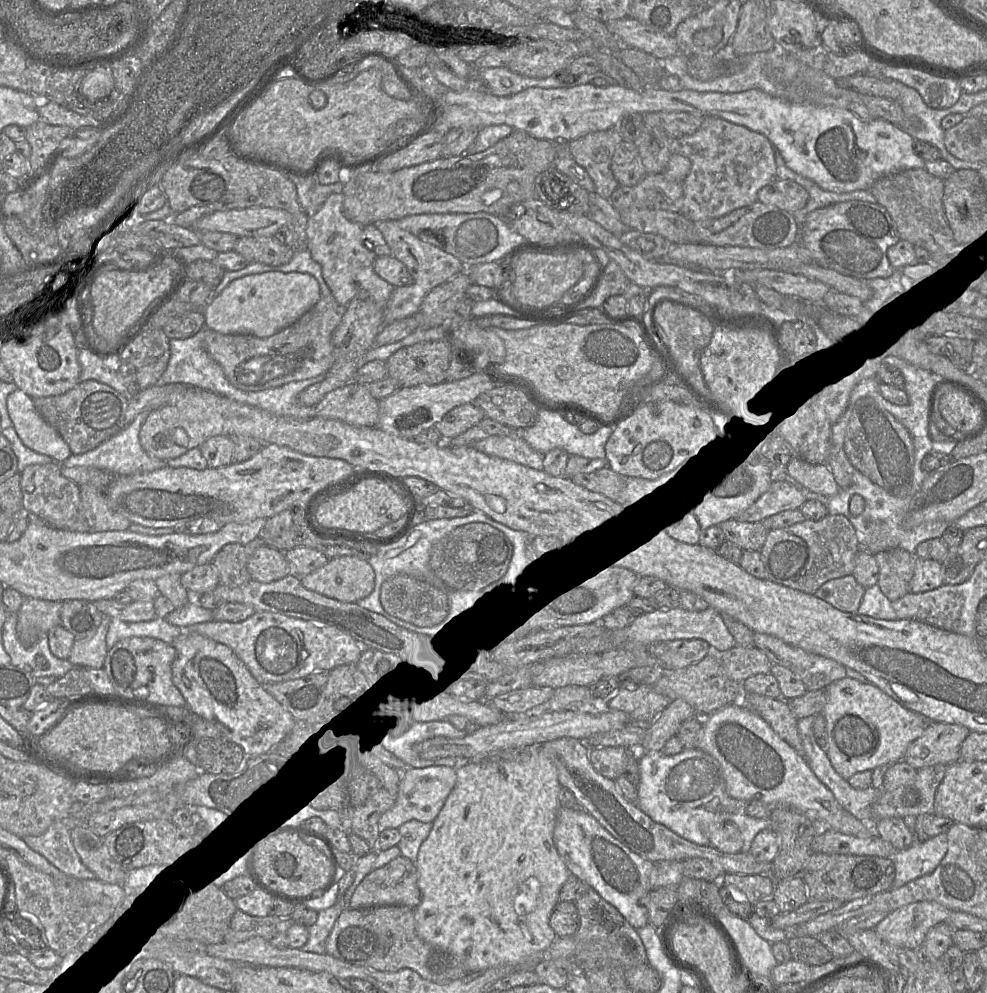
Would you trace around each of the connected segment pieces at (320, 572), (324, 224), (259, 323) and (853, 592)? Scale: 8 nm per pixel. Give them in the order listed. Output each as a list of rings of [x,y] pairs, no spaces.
[[[355,556],[329,559],[327,564],[300,578],[308,590],[341,602],[357,603],[375,587],[375,573],[365,560]]]
[[[342,193],[331,194],[307,225],[306,249],[320,264],[323,278],[335,300],[347,306],[359,293],[369,295],[376,304],[386,307],[394,287],[377,275],[374,270],[375,253],[364,245],[363,227],[343,215]]]
[[[264,272],[233,280],[203,309],[205,326],[225,335],[252,335],[267,338],[290,326],[321,298],[318,281],[299,272]]]
[[[850,574],[825,582],[814,595],[841,611],[858,613],[865,589]]]

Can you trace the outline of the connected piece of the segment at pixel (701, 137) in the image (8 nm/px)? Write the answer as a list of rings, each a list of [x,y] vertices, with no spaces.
[[[705,117],[699,129],[688,136],[672,139],[671,154],[687,157],[691,169],[683,181],[683,203],[680,213],[691,221],[717,218],[748,206],[757,200],[758,191],[777,179],[774,147],[762,134],[720,117]]]

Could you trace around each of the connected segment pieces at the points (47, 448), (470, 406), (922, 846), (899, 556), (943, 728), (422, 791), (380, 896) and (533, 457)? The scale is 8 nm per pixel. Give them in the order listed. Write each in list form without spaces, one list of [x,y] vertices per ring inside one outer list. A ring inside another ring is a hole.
[[[20,389],[7,397],[7,411],[13,427],[23,444],[58,463],[72,452],[60,434],[36,410],[33,398]]]
[[[466,403],[447,412],[444,417],[435,424],[435,427],[445,442],[478,424],[485,417],[484,411],[475,403]]]
[[[947,833],[927,841],[915,841],[910,847],[893,855],[895,878],[893,888],[899,888],[921,876],[932,873],[948,850]]]
[[[901,548],[875,554],[879,568],[878,585],[886,597],[896,601],[910,591],[914,575],[916,555]]]
[[[927,722],[923,734],[908,746],[902,761],[916,770],[961,760],[961,745],[970,731],[958,724]]]
[[[449,766],[411,767],[400,771],[402,772],[402,778],[399,783],[395,804],[380,817],[378,822],[380,832],[389,828],[398,829],[403,823],[413,819],[421,822],[433,822],[457,781],[456,769]]]
[[[400,855],[388,864],[370,872],[355,889],[349,907],[361,910],[380,906],[406,906],[415,909],[422,901],[416,864]]]
[[[520,434],[490,436],[476,442],[475,448],[487,455],[543,470],[545,454],[534,450]]]

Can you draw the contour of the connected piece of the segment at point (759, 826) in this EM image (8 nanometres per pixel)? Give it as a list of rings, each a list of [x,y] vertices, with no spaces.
[[[699,748],[684,749],[671,756],[662,751],[648,752],[638,756],[638,763],[637,805],[654,822],[664,825],[685,840],[709,846],[709,825],[732,822],[743,839],[741,852],[748,853],[756,835],[770,828],[769,819],[748,816],[748,803],[728,795],[720,764]]]

